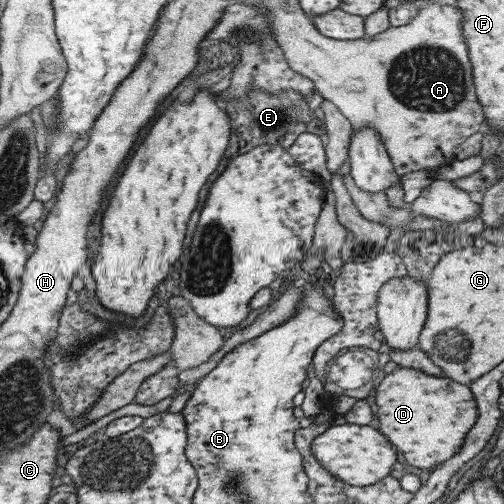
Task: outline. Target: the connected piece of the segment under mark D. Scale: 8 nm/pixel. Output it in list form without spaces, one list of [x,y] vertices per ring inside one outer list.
[[[400,368],[385,374],[383,379],[376,381],[373,390],[373,399],[377,404],[377,416],[379,416],[379,428],[381,434],[387,436],[387,440],[395,446],[397,452],[407,460],[407,464],[415,468],[431,468],[439,462],[445,462],[451,458],[459,446],[463,444],[465,434],[471,430],[477,420],[477,407],[468,385],[461,388],[457,382],[453,382],[446,376],[429,376],[411,368]]]

